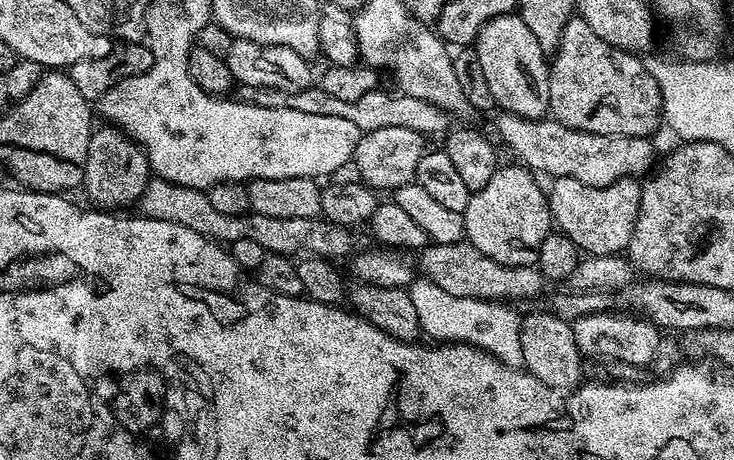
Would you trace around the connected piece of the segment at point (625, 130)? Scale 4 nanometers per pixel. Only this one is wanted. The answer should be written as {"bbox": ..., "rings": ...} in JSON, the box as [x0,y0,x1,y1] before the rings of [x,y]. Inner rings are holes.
{"bbox":[546,18,662,137],"rings":[[[579,18],[569,20],[560,31],[554,51],[556,57],[551,57],[546,72],[551,119],[566,127],[584,124],[584,131],[594,135],[651,137],[662,128],[659,86],[637,55],[610,46]],[[560,108],[568,112],[560,116]]]}

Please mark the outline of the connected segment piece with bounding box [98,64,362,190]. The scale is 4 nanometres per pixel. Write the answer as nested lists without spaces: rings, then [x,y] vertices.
[[[163,64],[156,68],[150,66],[146,74],[118,82],[118,86],[100,97],[98,112],[108,119],[105,121],[127,132],[137,144],[143,145],[148,154],[148,164],[159,179],[201,190],[212,188],[215,184],[262,178],[328,176],[353,163],[362,135],[362,129],[344,116],[302,114],[298,110],[266,110],[236,98],[212,96],[203,92],[194,78],[187,79],[176,64]]]

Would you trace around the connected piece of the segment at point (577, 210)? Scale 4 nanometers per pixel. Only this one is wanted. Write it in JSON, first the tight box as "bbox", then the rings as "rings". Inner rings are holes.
{"bbox":[547,176,641,256],"rings":[[[624,176],[610,185],[590,186],[575,178],[555,177],[551,181],[552,189],[547,189],[548,209],[552,211],[555,227],[576,243],[581,253],[589,256],[615,256],[623,253],[630,242],[630,234],[634,232],[634,222],[638,216],[640,205],[641,181],[631,176]]]}

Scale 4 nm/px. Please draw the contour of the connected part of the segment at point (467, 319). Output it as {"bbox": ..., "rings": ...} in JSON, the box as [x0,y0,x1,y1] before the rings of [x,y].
{"bbox":[407,278,523,365],"rings":[[[423,278],[413,279],[407,291],[411,301],[414,302],[420,330],[425,337],[433,336],[433,341],[436,342],[473,344],[474,347],[495,356],[503,364],[523,365],[522,338],[520,337],[522,316],[521,313],[518,314],[512,309],[515,307],[495,300],[475,300],[446,294],[442,286],[434,286],[434,282]]]}

